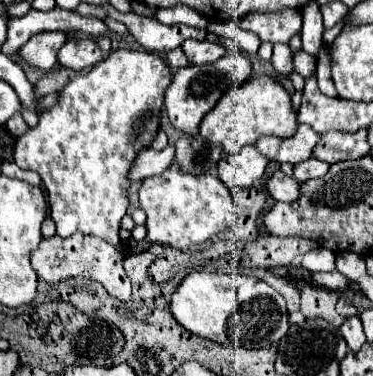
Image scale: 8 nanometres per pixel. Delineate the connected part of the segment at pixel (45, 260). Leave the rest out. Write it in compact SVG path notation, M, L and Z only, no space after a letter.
M74 233L68 239L62 239L58 235L50 239L42 239L40 247L32 253L32 267L38 275L38 279L54 285L66 279L90 279L100 283L112 297L118 301L128 301L130 299L130 279L126 277L124 271L124 257L126 253L122 249L114 249L114 245L92 237L84 233Z

